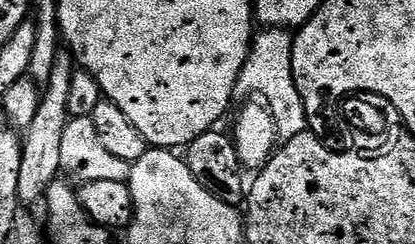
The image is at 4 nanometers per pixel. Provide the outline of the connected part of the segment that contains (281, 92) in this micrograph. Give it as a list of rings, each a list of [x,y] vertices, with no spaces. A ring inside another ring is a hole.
[[[282,28],[260,30],[253,35],[252,49],[242,66],[242,74],[238,74],[236,96],[259,98],[276,119],[276,135],[281,141],[294,138],[308,131],[306,110],[302,106],[302,98],[298,94],[298,86],[294,82],[292,69],[292,51],[294,36],[291,31]]]

